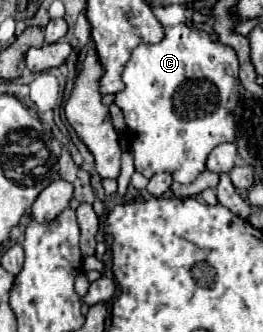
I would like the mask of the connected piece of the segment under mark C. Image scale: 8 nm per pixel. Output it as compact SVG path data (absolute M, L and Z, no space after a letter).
M185 24L165 28L165 38L157 44L139 44L123 70L125 90L115 94L131 132L137 172L145 178L169 172L175 182L191 184L205 170L209 152L221 142L235 140L231 108L245 92L237 74L233 48Z

